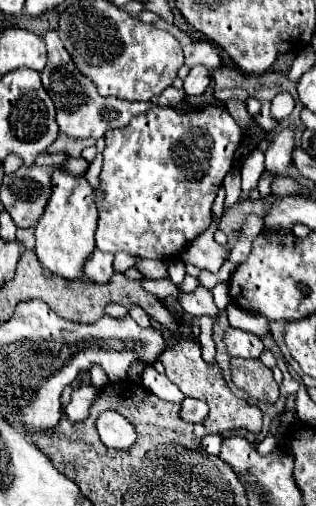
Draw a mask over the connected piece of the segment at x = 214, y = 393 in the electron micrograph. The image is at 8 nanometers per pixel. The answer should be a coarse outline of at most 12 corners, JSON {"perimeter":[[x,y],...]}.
{"perimeter":[[184,341],[162,353],[166,377],[208,403],[208,433],[262,429],[262,411],[230,393],[218,365]]}

